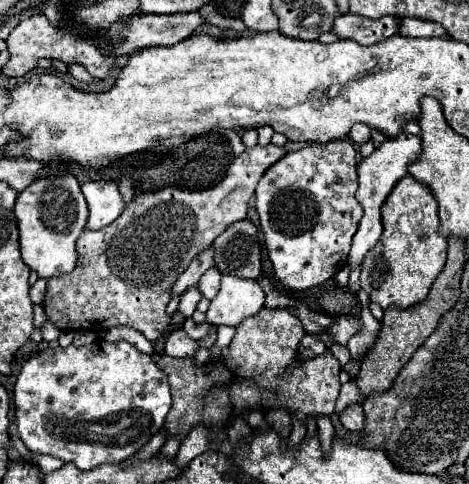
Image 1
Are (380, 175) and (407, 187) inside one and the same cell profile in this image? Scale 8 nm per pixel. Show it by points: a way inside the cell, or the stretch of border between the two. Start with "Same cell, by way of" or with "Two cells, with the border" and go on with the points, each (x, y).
Two cells, with the border (366, 256), (369, 254), (369, 251), (374, 249), (382, 235), (382, 206), (395, 188), (395, 185), (403, 177), (409, 175)

